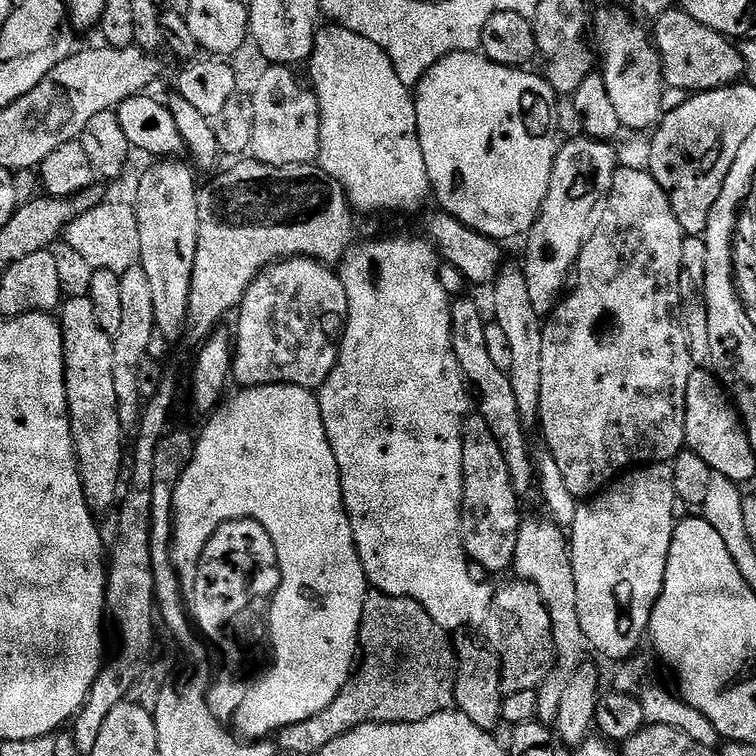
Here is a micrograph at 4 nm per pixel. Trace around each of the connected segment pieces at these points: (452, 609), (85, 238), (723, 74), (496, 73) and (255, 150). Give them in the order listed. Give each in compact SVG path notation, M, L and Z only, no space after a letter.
M396 236L393 240L372 240L369 244L360 242L348 249L339 265L338 275L348 299L348 322L344 325L340 342L340 357L336 359L334 370L326 378L326 382L320 385L318 399L322 422L326 426L326 438L330 438L330 446L338 462L342 498L350 518L350 526L354 530L354 542L364 573L368 576L368 583L377 592L384 592L388 596L405 596L418 602L424 607L426 614L430 614L430 618L434 618L438 626L448 629L449 633L455 634L464 629L472 630L483 626L486 614L490 614L494 592L491 587L477 586L470 579L470 561L464 551L464 536L460 532L464 497L462 442L464 426L470 415L470 389L452 349L453 301L440 281L438 253L427 239L415 240L412 236Z
M101 202L96 208L70 222L66 229L66 241L89 264L89 269L121 274L137 267L140 262L138 218L131 203L108 203Z
M673 6L660 16L655 17L656 32L654 28L654 43L660 54L660 65L664 71L664 83L667 87L677 88L685 94L697 92L713 92L715 88L722 88L731 85L745 75L746 65L739 47L735 48L733 41L704 24L699 24L688 12Z
M479 51L455 52L449 56L443 56L429 72L421 78L420 83L414 89L416 102L416 117L418 118L418 138L422 146L422 158L426 158L426 174L430 185L431 195L436 196L439 207L453 216L458 222L462 222L467 228L472 228L478 234L488 236L491 240L505 242L515 236L523 237L534 226L534 222L540 213L542 202L548 193L550 186L550 174L556 161L558 151L558 139L556 140L556 103L558 97L555 90L548 85L543 75L535 76L523 67L507 68L496 64Z
M268 66L251 89L254 102L254 138L251 159L270 166L311 164L320 155L320 107L315 91L296 81L291 67Z

